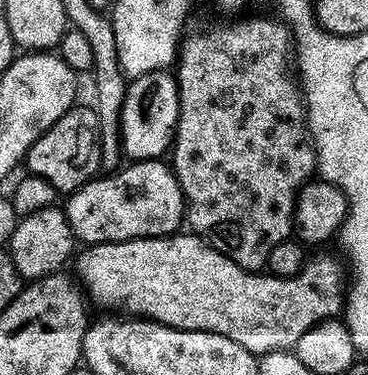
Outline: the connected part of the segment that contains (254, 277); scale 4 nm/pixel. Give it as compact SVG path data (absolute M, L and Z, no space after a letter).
M172 234L170 236L150 236L140 240L123 240L119 244L92 244L82 249L83 253L79 256L79 272L77 280L81 285L86 299L92 305L100 304L103 310L119 310L124 308L124 313L130 314L135 318L146 318L156 320L159 324L164 324L170 328L180 328L182 332L213 332L217 336L224 336L233 342L237 342L246 352L256 354L266 354L269 352L281 352L294 349L297 338L305 334L314 324L320 324L323 320L330 320L338 317L345 308L345 284L343 288L343 276L345 280L345 268L342 263L338 264L331 256L315 256L304 263L303 268L295 276L272 276L270 274L260 274L257 272L246 272L241 266L237 266L223 252L217 248L212 248L205 241L199 239L194 234Z

